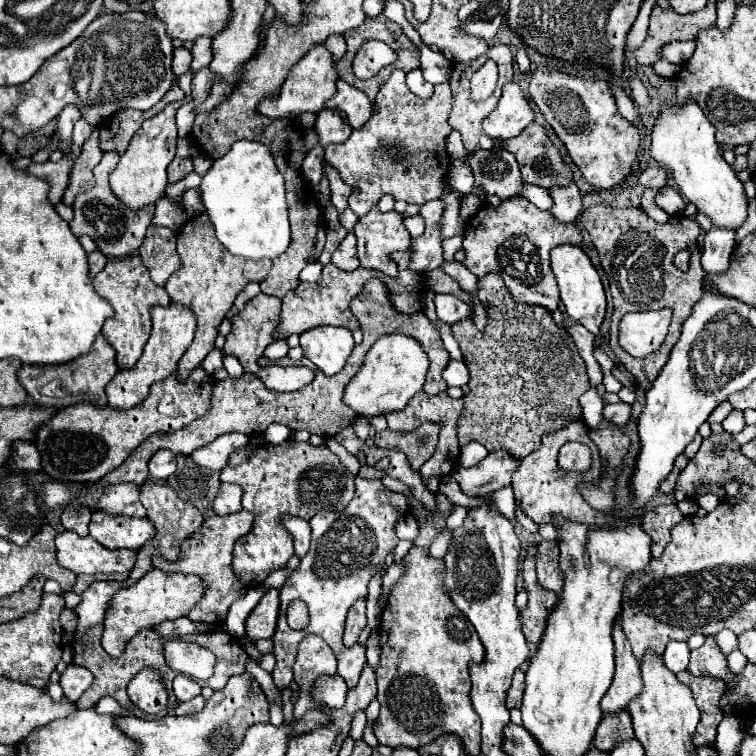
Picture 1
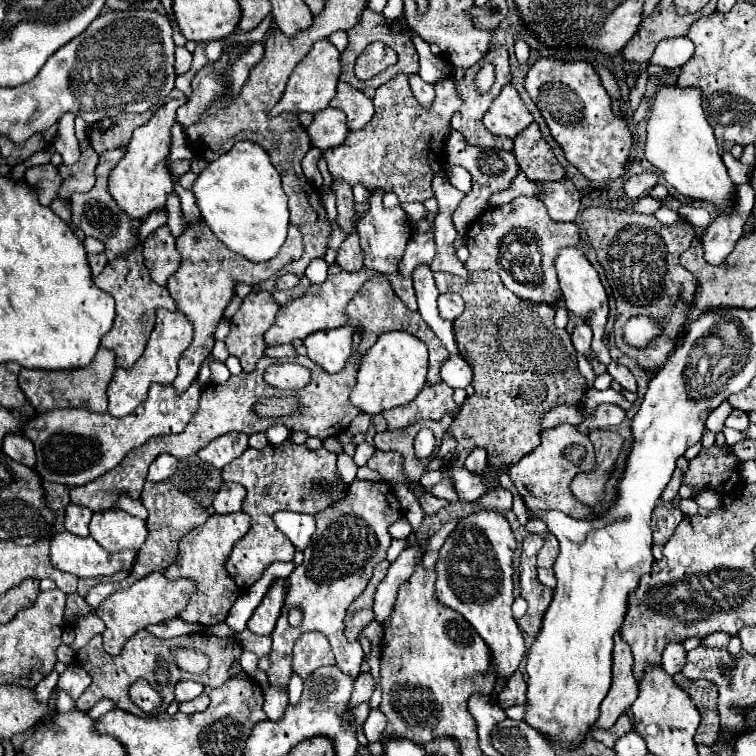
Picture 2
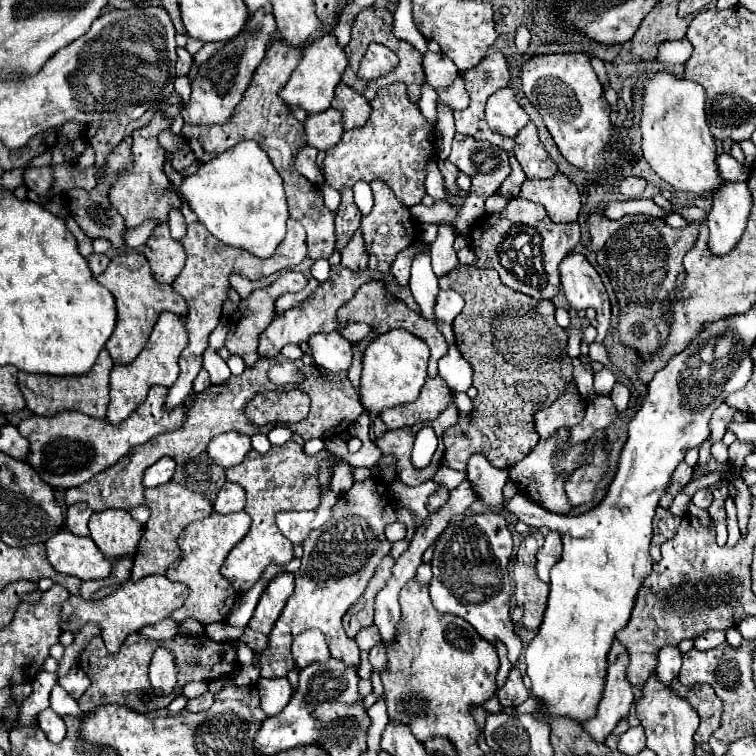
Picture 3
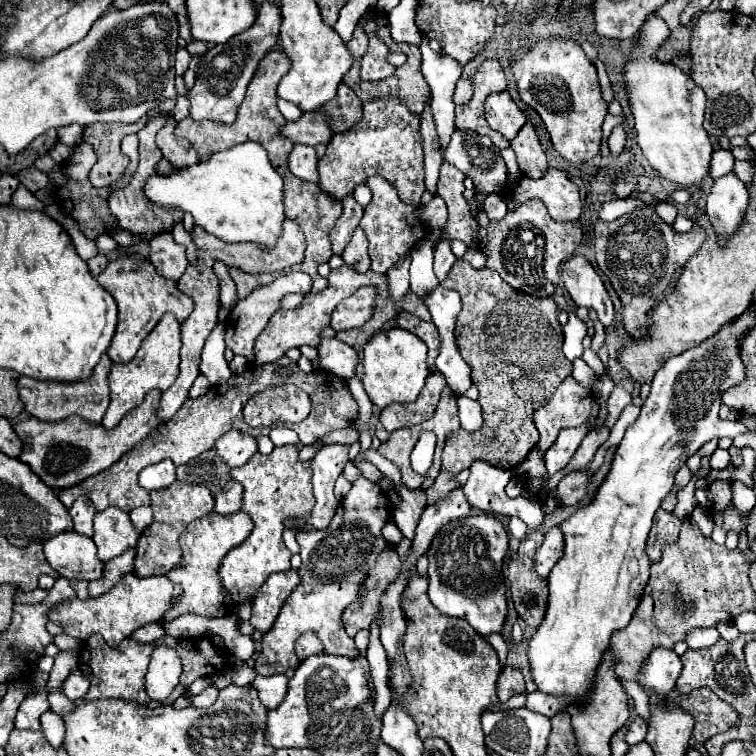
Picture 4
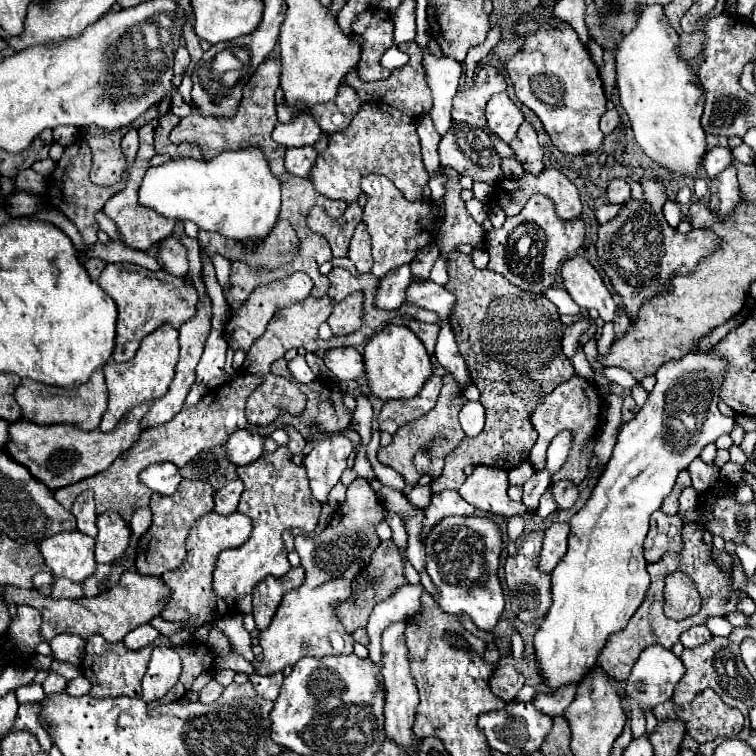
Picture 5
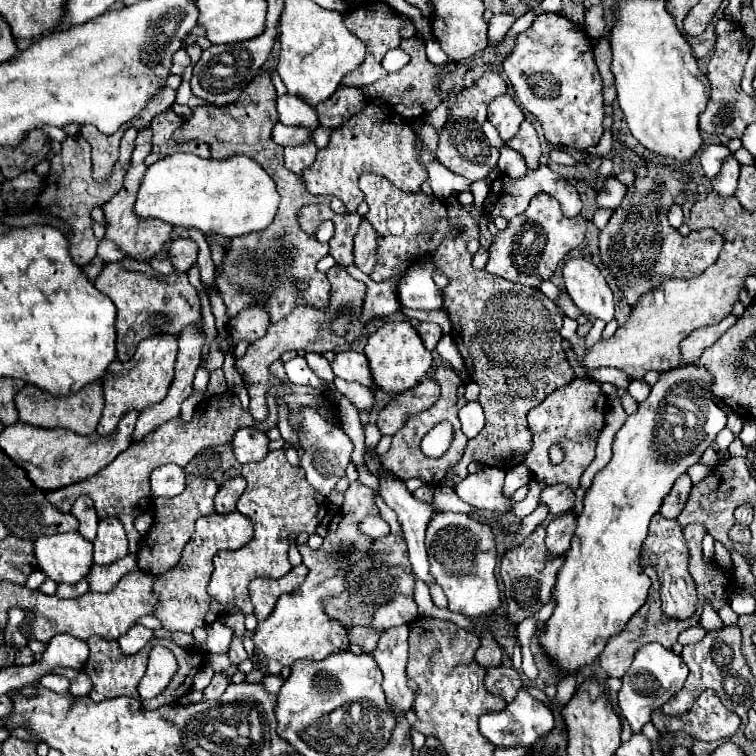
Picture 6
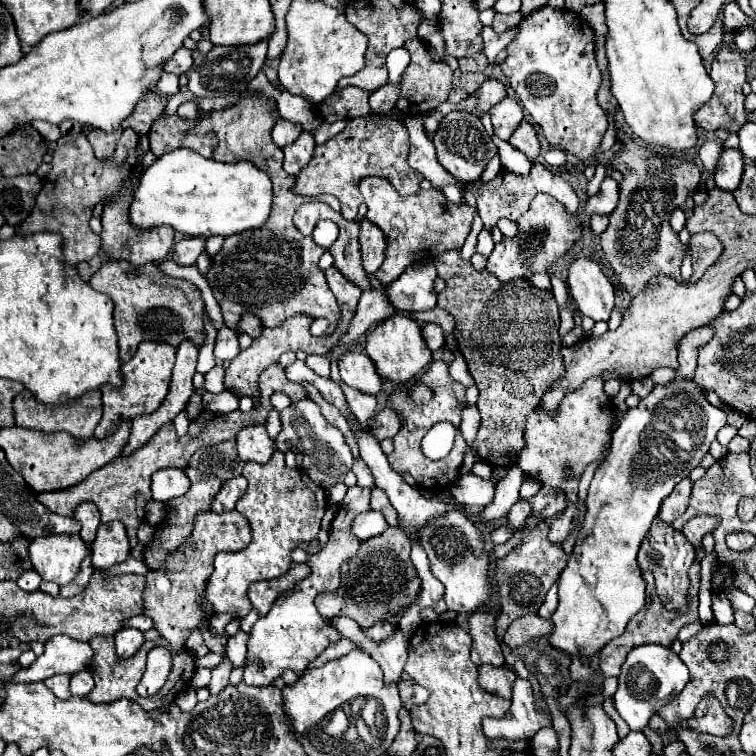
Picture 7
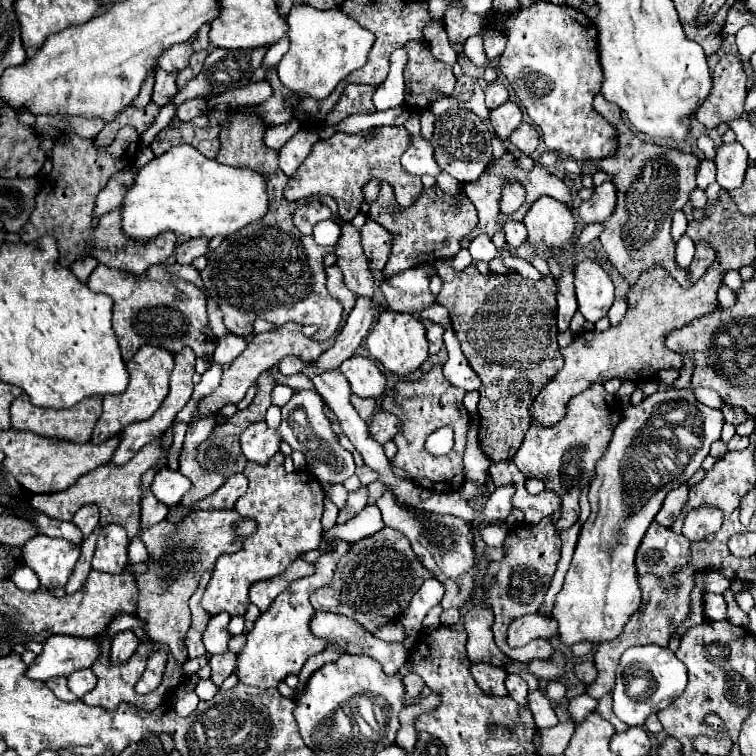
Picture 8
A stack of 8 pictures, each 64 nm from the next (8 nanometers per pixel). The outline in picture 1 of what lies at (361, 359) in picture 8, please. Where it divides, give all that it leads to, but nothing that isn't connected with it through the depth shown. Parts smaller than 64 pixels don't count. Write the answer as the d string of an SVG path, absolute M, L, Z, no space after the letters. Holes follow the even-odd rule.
M318 326L300 336L300 346L308 360L312 360L324 374L332 376L344 368L354 348L354 338L348 328Z

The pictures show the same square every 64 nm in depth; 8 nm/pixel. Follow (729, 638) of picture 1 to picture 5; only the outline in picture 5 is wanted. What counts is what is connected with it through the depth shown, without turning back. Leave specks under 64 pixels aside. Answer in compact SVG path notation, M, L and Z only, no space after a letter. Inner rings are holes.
M692 626L692 628L688 628L684 634L682 634L682 638L680 638L680 642L688 648L692 648L692 646L700 646L700 644L704 644L704 642L708 642L712 638L712 634L710 634L710 630L706 628L706 626Z

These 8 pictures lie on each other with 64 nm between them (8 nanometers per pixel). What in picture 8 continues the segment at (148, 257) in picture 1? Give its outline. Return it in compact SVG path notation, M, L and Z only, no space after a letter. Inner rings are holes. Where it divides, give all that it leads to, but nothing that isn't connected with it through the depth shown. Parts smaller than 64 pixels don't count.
M196 238L196 240L186 240L182 242L176 252L174 252L174 258L178 264L190 264L194 258L198 256L206 256L208 254L208 240L204 238Z

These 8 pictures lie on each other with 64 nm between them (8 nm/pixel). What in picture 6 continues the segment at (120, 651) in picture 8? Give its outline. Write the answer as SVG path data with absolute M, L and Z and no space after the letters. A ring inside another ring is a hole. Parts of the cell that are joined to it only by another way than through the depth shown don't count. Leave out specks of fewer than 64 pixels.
M132 626L126 634L122 634L120 638L118 638L118 644L120 644L120 650L124 652L124 654L136 654L136 652L140 652L144 646L146 646L146 642L152 638L152 630L148 630L148 628L144 628L144 626Z

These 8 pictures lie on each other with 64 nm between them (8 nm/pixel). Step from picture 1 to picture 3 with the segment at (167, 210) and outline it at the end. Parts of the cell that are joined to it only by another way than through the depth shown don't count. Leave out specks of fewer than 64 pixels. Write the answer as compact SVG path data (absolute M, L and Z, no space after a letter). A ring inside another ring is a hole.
M146 222L146 224L140 224L140 228L126 230L126 234L124 234L126 246L130 246L130 248L138 248L138 246L146 244L146 240L148 240L148 236L150 236L150 232L152 232L152 228L154 228L154 226L156 226L156 224Z

